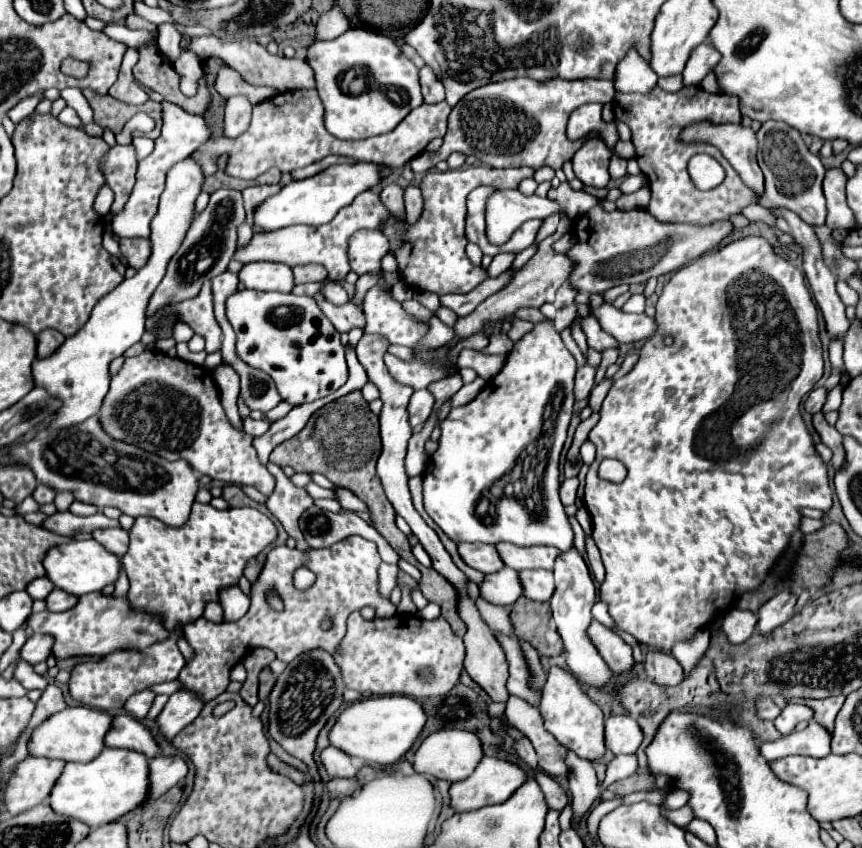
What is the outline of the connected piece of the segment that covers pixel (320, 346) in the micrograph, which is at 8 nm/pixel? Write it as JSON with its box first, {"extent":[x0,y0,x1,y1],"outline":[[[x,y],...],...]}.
{"extent":[227,289,347,405],"outline":[[[239,289],[227,299],[227,319],[237,333],[239,357],[271,375],[287,403],[303,405],[323,399],[347,381],[345,347],[313,297]]]}

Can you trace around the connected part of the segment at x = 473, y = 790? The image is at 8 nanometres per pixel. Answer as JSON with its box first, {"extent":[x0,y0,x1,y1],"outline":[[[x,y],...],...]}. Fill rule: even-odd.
{"extent":[449,757,525,811],"outline":[[[483,757],[477,765],[477,769],[473,771],[473,775],[467,781],[457,781],[451,785],[449,789],[449,799],[451,799],[451,807],[455,811],[475,811],[479,807],[485,805],[495,805],[495,803],[503,803],[511,797],[511,793],[525,781],[525,771],[509,761],[497,759],[497,757]]]}

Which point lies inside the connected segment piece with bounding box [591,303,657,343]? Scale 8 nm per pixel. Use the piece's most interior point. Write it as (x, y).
(626, 328)

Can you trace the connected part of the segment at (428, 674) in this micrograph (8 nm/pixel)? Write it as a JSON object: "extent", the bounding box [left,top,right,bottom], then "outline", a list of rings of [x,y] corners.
{"extent":[333,611,465,697],"outline":[[[357,611],[349,615],[347,635],[333,655],[347,689],[371,695],[433,697],[445,695],[459,681],[465,647],[443,617],[427,621],[419,615],[395,613],[393,617],[367,621]]]}

